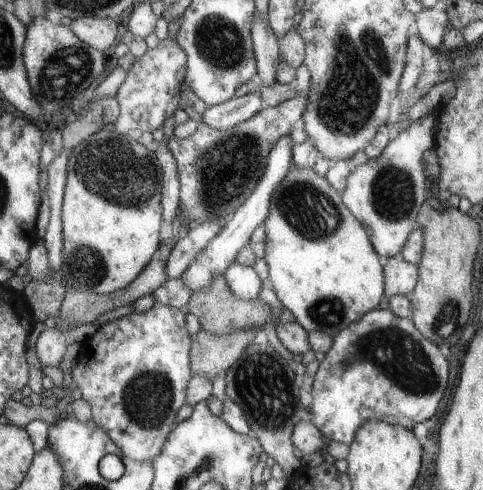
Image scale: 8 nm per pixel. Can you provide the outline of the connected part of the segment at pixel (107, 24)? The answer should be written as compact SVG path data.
M94 15L77 18L73 21L72 27L86 44L90 44L102 52L116 46L116 42L120 38L118 36L124 30L117 19Z

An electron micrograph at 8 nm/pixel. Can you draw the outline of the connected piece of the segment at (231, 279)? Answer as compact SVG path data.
M235 262L223 275L231 286L232 292L242 300L259 298L263 283L253 266L244 266Z

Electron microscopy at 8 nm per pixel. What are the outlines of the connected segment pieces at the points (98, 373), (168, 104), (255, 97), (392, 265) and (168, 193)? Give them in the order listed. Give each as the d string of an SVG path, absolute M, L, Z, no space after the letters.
M156 303L147 312L132 311L121 319L115 319L106 323L93 337L89 337L82 345L80 359L72 369L73 380L77 382L79 389L83 393L83 398L89 401L89 404L92 406L94 421L104 428L106 432L111 433L111 437L126 452L128 458L132 458L136 462L144 462L144 460L153 460L155 457L158 457L160 450L164 447L164 442L166 442L168 436L175 428L176 412L187 402L187 388L193 377L191 369L191 345L192 340L190 340L188 328L186 328L186 314L182 310L176 310L176 308Z
M176 39L161 40L156 48L147 49L144 56L134 61L132 68L128 70L128 78L124 86L118 92L122 116L113 129L126 134L131 130L152 132L162 127L166 119L184 103L180 98L180 86L185 82L186 65L187 54L183 48L180 48Z
M248 92L242 97L232 97L226 102L209 106L202 113L202 118L211 128L224 129L252 118L254 114L260 112L260 109L262 109L260 92Z
M399 256L386 259L384 286L388 297L410 294L416 282L418 282L418 265L414 266Z
M154 141L149 148L162 167L162 208L164 208L162 212L164 212L164 220L170 222L176 214L179 214L180 207L180 175L177 160L170 148L162 141Z

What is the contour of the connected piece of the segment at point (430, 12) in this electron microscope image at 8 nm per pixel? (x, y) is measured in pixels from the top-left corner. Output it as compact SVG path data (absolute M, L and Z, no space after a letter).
M424 7L421 12L416 13L416 24L422 42L434 51L440 48L444 35L450 30L446 11L436 8Z

